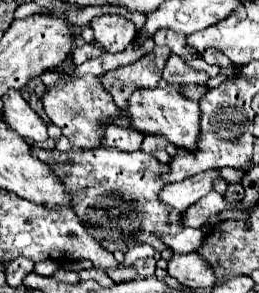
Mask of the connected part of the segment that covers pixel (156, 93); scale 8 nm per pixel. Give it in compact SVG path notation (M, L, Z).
M142 87L134 91L128 99L126 117L130 119L130 127L140 133L164 135L170 143L184 147L188 151L196 149L198 143L198 127L200 127L200 107L196 101L186 99L178 91L168 91L162 87Z

